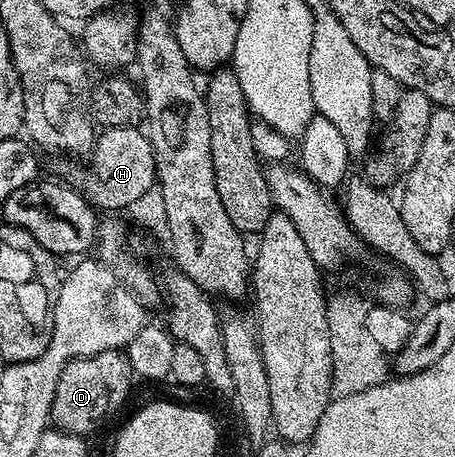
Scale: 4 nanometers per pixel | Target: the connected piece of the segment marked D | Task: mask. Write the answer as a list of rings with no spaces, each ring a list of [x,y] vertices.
[[[122,350],[106,351],[90,355],[84,359],[69,359],[65,369],[61,369],[61,381],[57,381],[57,393],[53,397],[51,406],[50,422],[58,430],[68,431],[70,435],[90,436],[90,431],[106,417],[110,411],[115,411],[127,399],[127,394],[131,391],[131,379],[133,372],[126,354]]]

